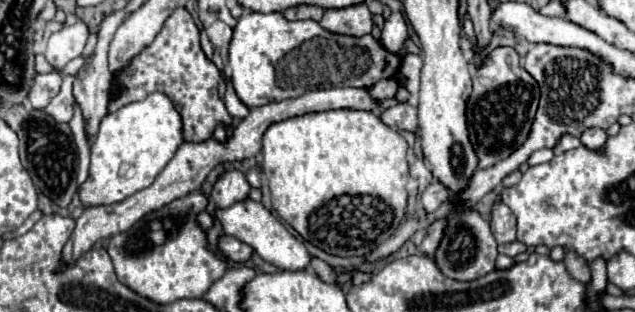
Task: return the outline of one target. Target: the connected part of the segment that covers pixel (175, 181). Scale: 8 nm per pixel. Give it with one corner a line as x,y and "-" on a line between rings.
328,88
328,90
314,90
314,92
306,92
304,96
298,98
290,98
290,100
282,100
282,102
272,102
266,104
262,108
254,108
232,132
230,138
226,138
224,142
218,142
214,138
204,140
204,142
184,142
176,156
168,162
168,166
158,174
158,178
154,180
152,186
124,198
122,202
110,204
110,206
86,206
82,216
76,220
76,228
72,238
68,240
62,258
66,262
74,262
78,256
82,256
84,252
88,252
98,240
102,238
110,238
114,234
126,232
132,224
136,224
142,216
170,204
176,198
182,198
190,192
200,190
202,182
206,180
206,176
212,172
212,168
216,168
218,164
224,162
236,162
236,160
246,160
246,158
254,158
260,150
262,150
262,136
268,130
270,124
274,122
282,122
294,116
302,116
302,114
310,114
310,112
324,112
324,110
336,110
336,108
352,108
352,110
374,110
376,108
376,100
370,98
366,88

